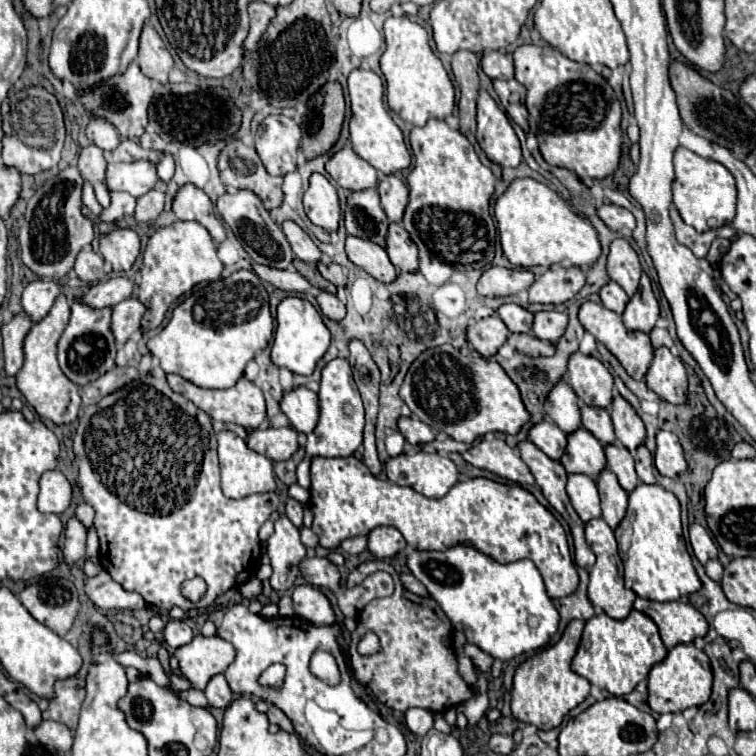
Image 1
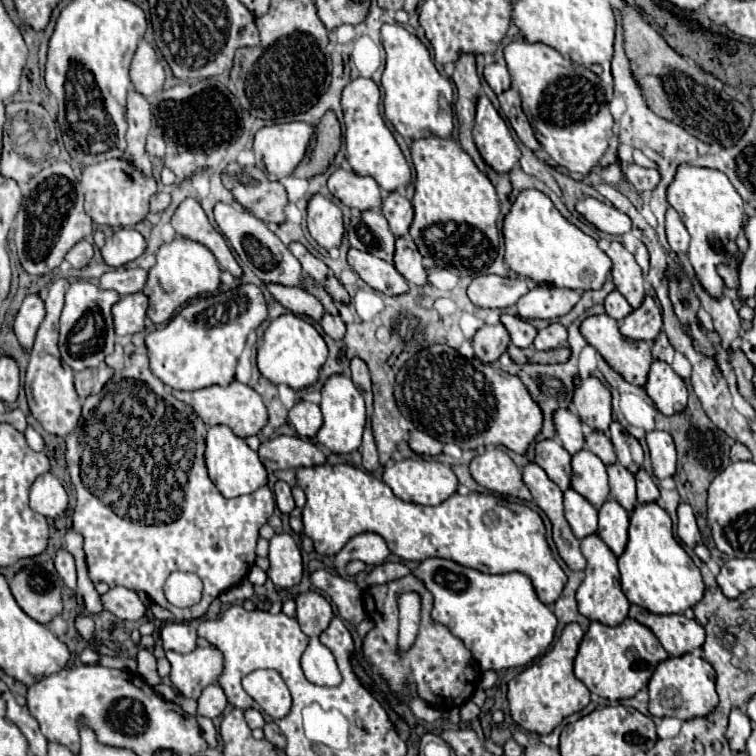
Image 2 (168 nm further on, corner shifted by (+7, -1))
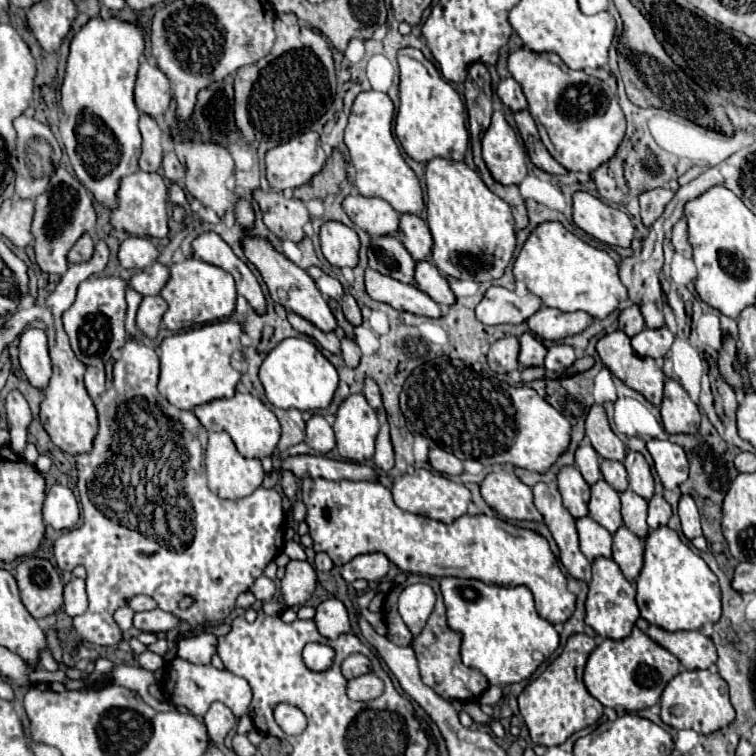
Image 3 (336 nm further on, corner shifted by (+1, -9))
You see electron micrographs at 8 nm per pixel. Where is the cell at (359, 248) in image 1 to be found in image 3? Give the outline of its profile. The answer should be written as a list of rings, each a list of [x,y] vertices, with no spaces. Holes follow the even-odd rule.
[[[366,269],[366,291],[374,301],[392,305],[398,311],[408,311],[422,317],[442,317],[442,307],[414,285],[400,285],[392,277],[384,277],[374,269]]]

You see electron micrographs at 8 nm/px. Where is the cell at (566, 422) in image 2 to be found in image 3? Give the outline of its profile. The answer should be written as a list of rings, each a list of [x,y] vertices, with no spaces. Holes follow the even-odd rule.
[[[584,441],[584,445],[580,445],[580,449],[576,451],[576,467],[578,467],[578,471],[582,473],[582,477],[586,479],[588,485],[594,485],[602,477],[600,457],[592,449],[592,445],[588,445],[588,441]]]

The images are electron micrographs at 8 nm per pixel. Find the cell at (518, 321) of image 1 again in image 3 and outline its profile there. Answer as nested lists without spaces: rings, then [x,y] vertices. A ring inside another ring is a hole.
[[[532,333],[520,337],[520,367],[542,367],[546,357],[546,347]]]

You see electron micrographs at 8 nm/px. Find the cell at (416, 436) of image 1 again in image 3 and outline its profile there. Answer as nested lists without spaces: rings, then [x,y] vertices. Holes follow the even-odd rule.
[[[438,447],[430,449],[430,465],[442,475],[462,475],[464,471],[464,465],[456,455]]]

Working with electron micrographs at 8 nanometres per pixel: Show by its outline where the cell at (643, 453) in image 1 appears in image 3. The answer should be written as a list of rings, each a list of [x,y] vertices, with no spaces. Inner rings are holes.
[[[654,495],[652,501],[648,501],[648,525],[650,525],[650,529],[658,529],[662,525],[668,525],[670,517],[672,517],[672,509],[666,503],[666,499],[660,495]]]

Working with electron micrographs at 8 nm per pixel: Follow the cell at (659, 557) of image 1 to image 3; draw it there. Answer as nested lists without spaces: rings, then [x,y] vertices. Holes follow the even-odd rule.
[[[658,527],[646,537],[644,567],[636,579],[636,603],[650,625],[666,631],[698,631],[722,617],[718,577],[670,527]]]

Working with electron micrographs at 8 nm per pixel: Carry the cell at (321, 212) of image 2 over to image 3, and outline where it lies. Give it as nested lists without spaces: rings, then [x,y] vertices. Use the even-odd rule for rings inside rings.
[[[328,221],[320,229],[320,243],[322,253],[334,267],[356,267],[358,265],[358,251],[360,251],[360,239],[354,229]]]

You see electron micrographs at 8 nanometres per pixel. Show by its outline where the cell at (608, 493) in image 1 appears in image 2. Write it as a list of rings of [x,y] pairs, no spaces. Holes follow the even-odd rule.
[[[614,499],[604,501],[604,505],[598,509],[598,535],[616,555],[620,555],[626,547],[626,529],[628,511]]]

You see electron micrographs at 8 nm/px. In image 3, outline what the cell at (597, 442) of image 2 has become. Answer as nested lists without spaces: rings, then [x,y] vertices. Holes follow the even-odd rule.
[[[602,459],[602,477],[604,481],[608,481],[618,493],[628,489],[628,475],[622,463],[618,461],[604,461]]]

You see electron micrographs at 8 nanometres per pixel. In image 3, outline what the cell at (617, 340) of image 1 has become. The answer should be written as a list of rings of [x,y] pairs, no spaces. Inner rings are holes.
[[[614,331],[602,337],[596,345],[604,365],[630,389],[642,393],[652,405],[660,407],[664,397],[664,373],[650,357],[640,357],[630,345],[630,337]]]

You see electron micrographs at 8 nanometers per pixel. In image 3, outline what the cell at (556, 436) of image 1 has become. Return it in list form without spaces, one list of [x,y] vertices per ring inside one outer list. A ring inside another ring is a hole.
[[[564,467],[558,475],[558,489],[564,501],[564,507],[574,519],[588,515],[590,485],[584,481],[582,473],[576,467]]]

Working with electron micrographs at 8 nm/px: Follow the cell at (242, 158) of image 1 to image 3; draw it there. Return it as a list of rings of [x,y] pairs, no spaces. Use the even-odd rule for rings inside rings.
[[[254,191],[254,199],[258,201],[266,227],[280,239],[288,239],[300,243],[304,239],[304,225],[310,221],[310,213],[304,201],[286,199],[284,195],[272,191]]]

